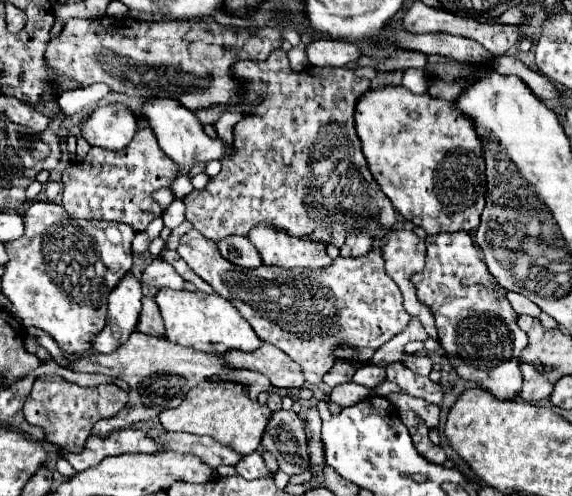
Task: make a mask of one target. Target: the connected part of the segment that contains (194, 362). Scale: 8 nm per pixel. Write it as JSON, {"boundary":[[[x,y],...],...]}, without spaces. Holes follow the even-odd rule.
{"boundary":[[[135,332],[129,336],[129,340],[117,348],[111,354],[97,354],[83,358],[79,362],[71,364],[75,372],[89,372],[89,374],[105,374],[105,376],[115,376],[121,378],[123,382],[131,384],[131,398],[127,400],[125,410],[121,410],[117,416],[97,422],[93,428],[93,434],[97,436],[107,436],[109,432],[123,428],[125,424],[135,424],[141,420],[149,420],[159,416],[159,412],[167,408],[177,408],[185,394],[195,388],[199,382],[213,378],[213,376],[225,376],[233,368],[225,364],[225,360],[219,360],[219,356],[199,352],[195,348],[185,348],[185,346],[175,346],[167,338],[161,336],[147,336],[141,332]],[[135,394],[147,394],[147,396],[135,396]]]}

